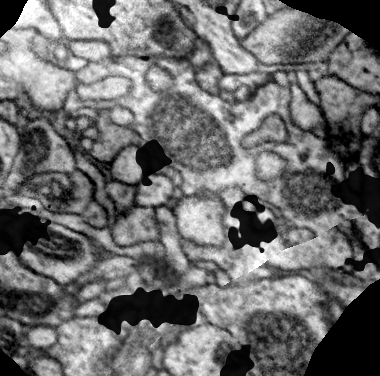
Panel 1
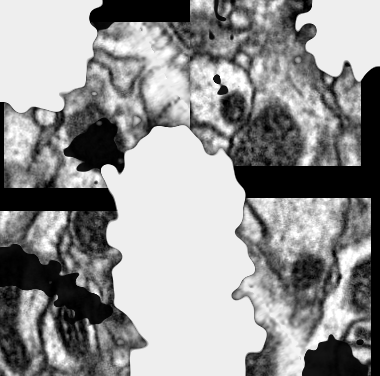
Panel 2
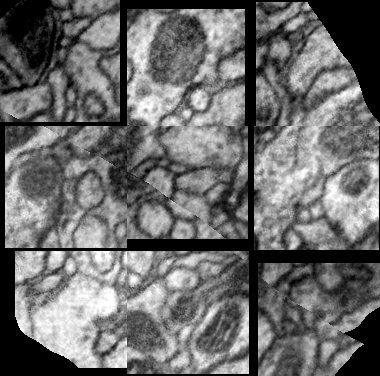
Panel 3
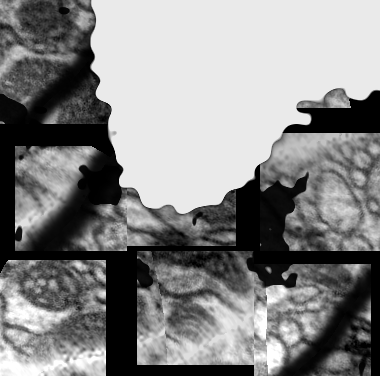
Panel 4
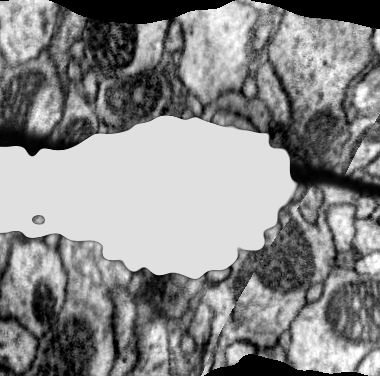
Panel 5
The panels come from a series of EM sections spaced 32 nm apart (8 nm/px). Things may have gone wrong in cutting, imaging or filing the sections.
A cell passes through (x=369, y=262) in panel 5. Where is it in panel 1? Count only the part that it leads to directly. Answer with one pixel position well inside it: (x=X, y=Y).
(x=371, y=118)

